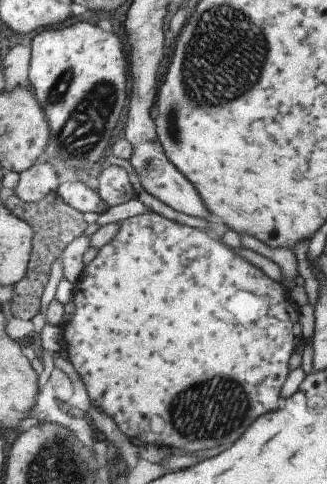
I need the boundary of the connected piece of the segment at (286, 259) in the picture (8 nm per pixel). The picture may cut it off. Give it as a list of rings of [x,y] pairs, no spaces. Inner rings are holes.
[[[239,233],[238,236],[241,247],[246,246],[247,250],[252,250],[277,264],[280,271],[280,279],[284,279],[281,284],[287,290],[295,286],[297,263],[291,249],[286,249],[286,247],[268,247],[268,245],[260,243],[258,239],[254,239],[251,235],[246,235],[246,233]]]

